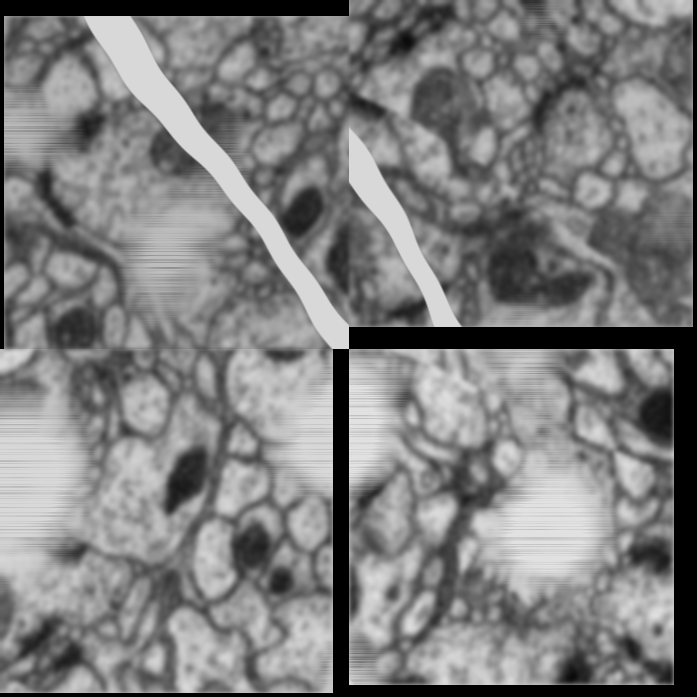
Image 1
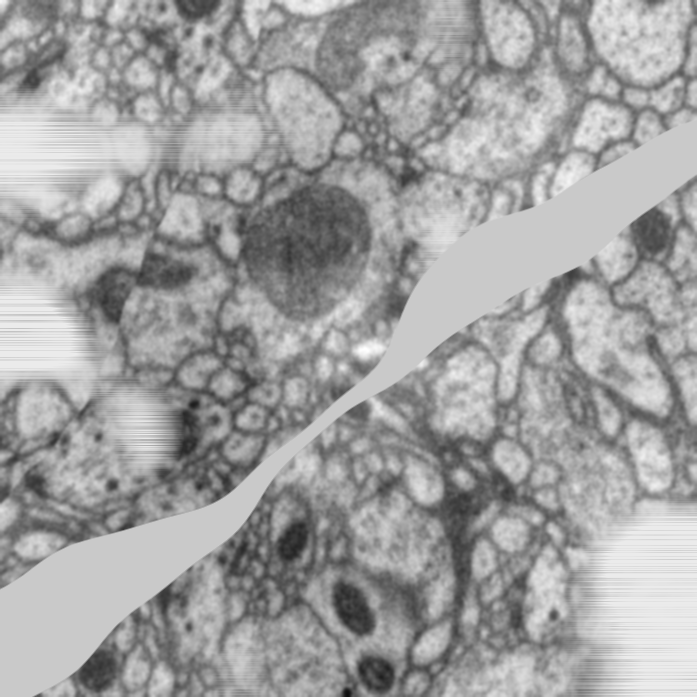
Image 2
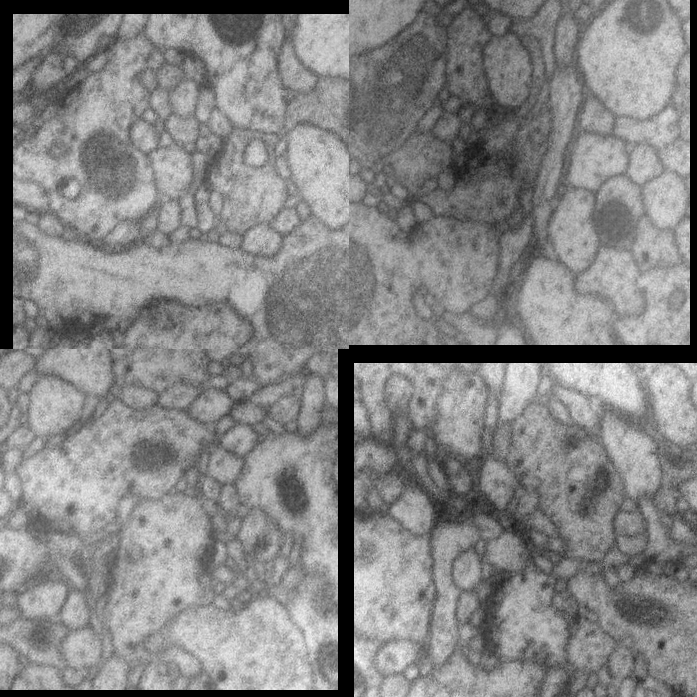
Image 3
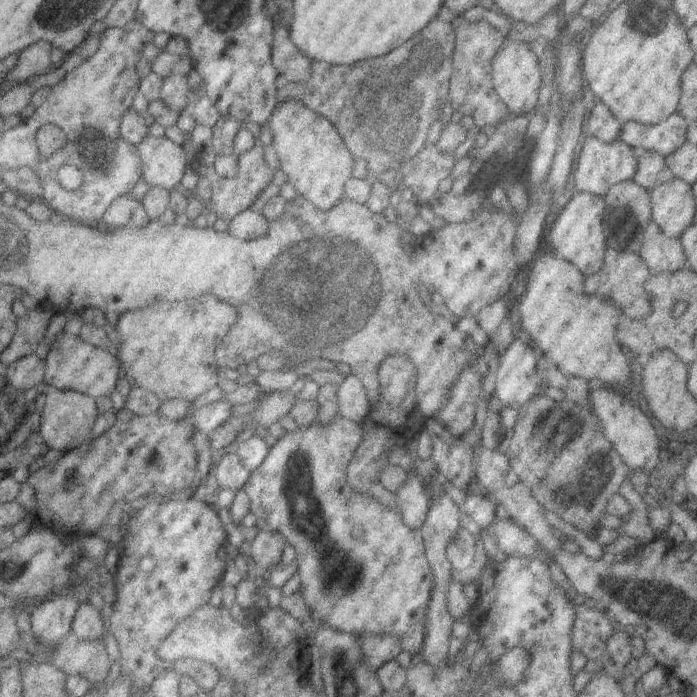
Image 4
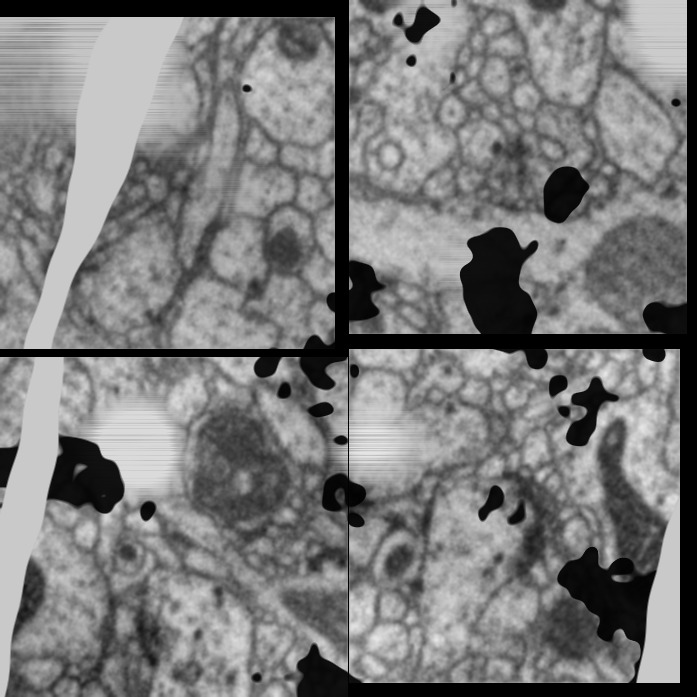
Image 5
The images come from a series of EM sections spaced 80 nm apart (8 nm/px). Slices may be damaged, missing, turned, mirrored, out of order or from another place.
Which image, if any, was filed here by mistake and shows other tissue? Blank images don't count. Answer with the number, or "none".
none

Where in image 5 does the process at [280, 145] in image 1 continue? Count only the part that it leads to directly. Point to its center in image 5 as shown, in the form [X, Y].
[537, 450]

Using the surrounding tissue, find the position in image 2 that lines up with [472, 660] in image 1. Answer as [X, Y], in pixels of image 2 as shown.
[494, 677]

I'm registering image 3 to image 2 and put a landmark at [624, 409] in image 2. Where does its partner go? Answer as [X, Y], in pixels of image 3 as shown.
[604, 422]

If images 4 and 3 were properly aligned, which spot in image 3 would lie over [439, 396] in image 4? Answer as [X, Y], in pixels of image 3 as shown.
[444, 410]

